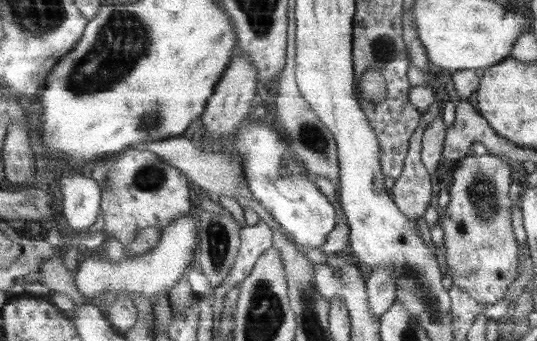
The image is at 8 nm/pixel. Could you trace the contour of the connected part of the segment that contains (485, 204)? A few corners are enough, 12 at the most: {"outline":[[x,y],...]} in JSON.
{"outline":[[495,155],[453,166],[438,214],[452,284],[503,298],[518,246]]}

